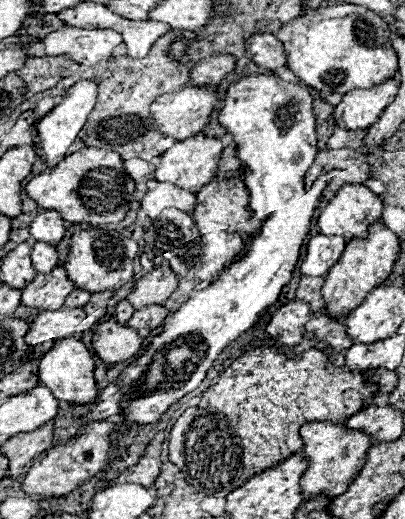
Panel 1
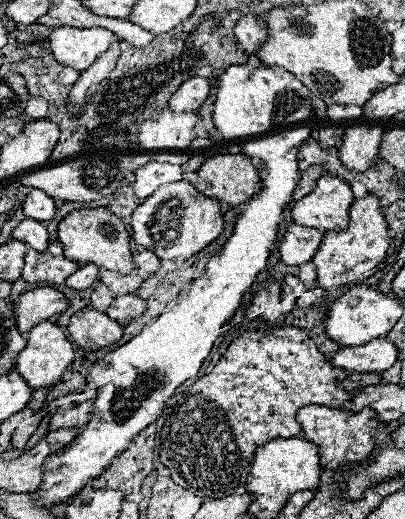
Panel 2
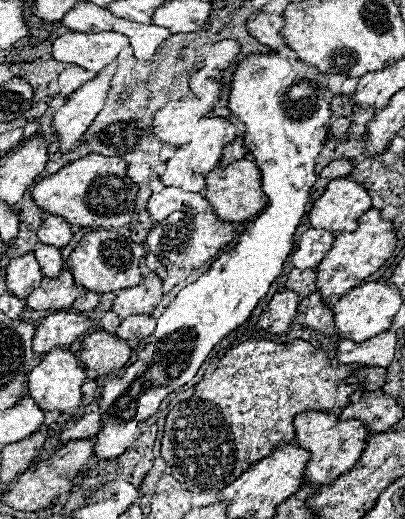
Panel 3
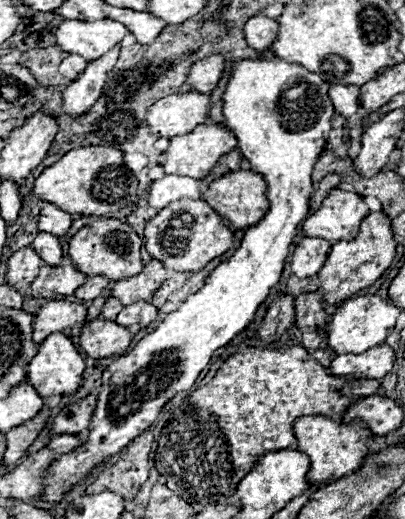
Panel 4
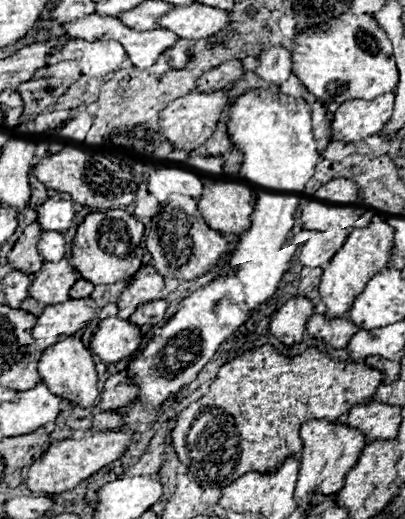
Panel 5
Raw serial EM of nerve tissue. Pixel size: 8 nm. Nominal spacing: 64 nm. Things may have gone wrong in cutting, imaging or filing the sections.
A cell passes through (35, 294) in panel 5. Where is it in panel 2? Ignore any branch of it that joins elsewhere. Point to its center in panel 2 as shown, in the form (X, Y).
(52, 266)

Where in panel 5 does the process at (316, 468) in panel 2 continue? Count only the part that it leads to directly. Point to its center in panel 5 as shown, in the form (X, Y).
(265, 500)

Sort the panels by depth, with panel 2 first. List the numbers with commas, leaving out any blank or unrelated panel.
2, 4, 3, 1, 5

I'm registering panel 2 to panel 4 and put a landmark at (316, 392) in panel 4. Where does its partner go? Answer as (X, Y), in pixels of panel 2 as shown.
(322, 383)

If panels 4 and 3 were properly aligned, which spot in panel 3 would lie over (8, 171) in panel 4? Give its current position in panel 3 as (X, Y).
(6, 181)

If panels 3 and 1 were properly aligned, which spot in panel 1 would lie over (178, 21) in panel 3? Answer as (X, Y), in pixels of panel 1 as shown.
(170, 16)

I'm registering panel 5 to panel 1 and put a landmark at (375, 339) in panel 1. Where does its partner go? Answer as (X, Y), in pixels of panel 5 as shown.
(376, 327)

